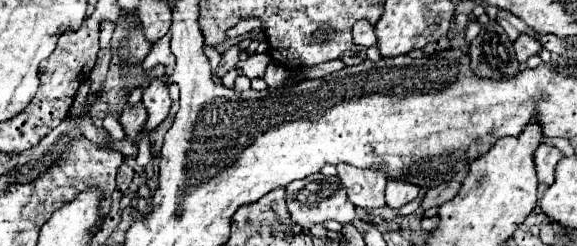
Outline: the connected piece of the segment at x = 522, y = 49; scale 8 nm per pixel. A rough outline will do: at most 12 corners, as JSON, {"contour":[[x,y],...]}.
{"contour":[[526,34],[514,40],[518,62],[542,50],[542,44]]}

